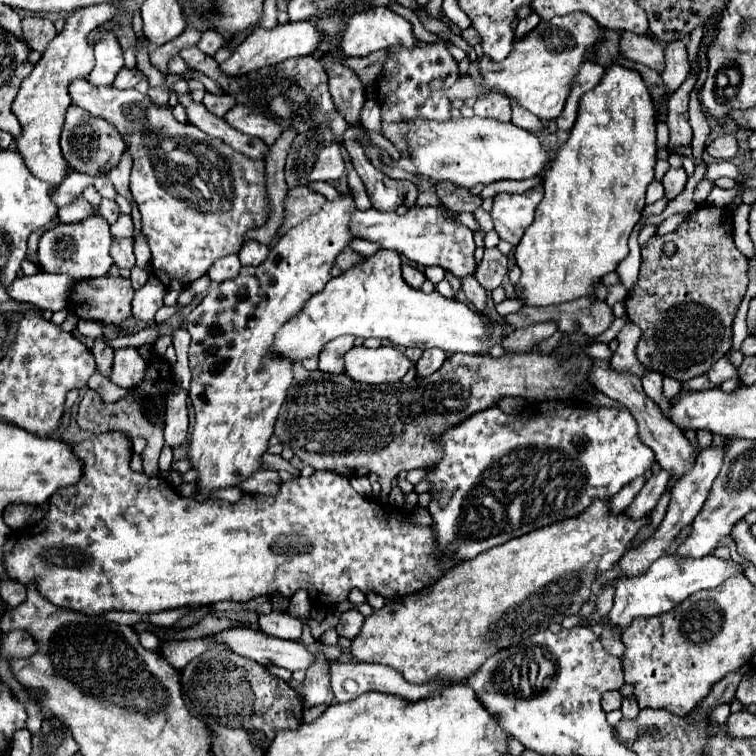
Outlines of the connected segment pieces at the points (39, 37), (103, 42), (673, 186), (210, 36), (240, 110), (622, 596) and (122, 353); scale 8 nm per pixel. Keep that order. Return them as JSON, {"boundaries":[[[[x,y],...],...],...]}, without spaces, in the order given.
{"boundaries":[[[[39,16],[21,18],[21,28],[25,42],[39,52],[43,52],[47,44],[53,40],[53,34],[57,34],[53,22],[49,18],[39,18]]],[[[113,34],[103,36],[95,42],[95,68],[89,74],[89,82],[93,86],[109,86],[117,72],[123,68],[123,52]]],[[[671,168],[671,170],[665,174],[663,182],[661,182],[661,184],[665,186],[665,198],[673,200],[677,194],[681,194],[681,192],[685,190],[685,182],[687,182],[685,170],[683,170],[683,168],[679,168],[679,170]]],[[[205,30],[201,42],[197,42],[199,50],[203,50],[205,54],[211,54],[211,56],[213,56],[219,48],[223,48],[223,44],[225,44],[225,38],[223,38],[223,34],[217,32],[217,30]]],[[[237,104],[233,106],[225,116],[225,122],[231,124],[235,130],[249,134],[249,136],[257,136],[265,142],[269,142],[269,146],[279,138],[281,128],[279,124],[275,124],[271,118],[265,118],[261,114],[255,114],[251,108]]],[[[713,554],[703,556],[703,558],[675,558],[675,556],[661,556],[655,560],[649,570],[641,576],[633,578],[623,578],[617,582],[617,592],[615,592],[615,604],[607,616],[611,626],[625,628],[631,624],[633,618],[639,616],[659,616],[663,612],[669,612],[671,606],[681,604],[687,596],[705,590],[705,588],[715,588],[723,584],[727,578],[745,574],[743,566],[733,562],[733,560],[721,560],[715,558]]],[[[117,348],[109,380],[121,388],[133,388],[145,374],[145,360],[135,348]]]]}

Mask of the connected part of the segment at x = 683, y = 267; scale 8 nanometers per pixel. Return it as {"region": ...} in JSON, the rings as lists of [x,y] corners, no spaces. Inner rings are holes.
{"region":[[[703,204],[695,212],[691,212],[689,218],[675,232],[653,236],[641,250],[641,256],[643,262],[637,288],[625,298],[627,318],[641,328],[641,340],[635,350],[637,360],[645,368],[661,372],[663,376],[677,378],[681,382],[707,374],[711,364],[727,354],[731,348],[733,318],[749,284],[749,260],[733,242],[733,212],[729,208]],[[669,240],[677,244],[677,254],[673,258],[667,258],[661,250],[663,244]]]}

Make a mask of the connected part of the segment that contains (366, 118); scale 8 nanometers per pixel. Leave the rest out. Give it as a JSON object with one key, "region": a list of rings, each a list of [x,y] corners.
{"region":[[[375,99],[366,100],[362,108],[360,118],[362,126],[364,126],[366,130],[381,132],[381,110]]]}

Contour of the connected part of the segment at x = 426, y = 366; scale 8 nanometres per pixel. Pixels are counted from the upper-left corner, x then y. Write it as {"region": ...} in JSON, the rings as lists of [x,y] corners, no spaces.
{"region":[[[437,348],[425,350],[423,356],[421,356],[421,360],[415,366],[417,368],[417,376],[429,376],[429,374],[433,374],[435,370],[441,368],[441,364],[445,362],[445,358],[447,358],[447,354],[443,350],[437,350]]]}

